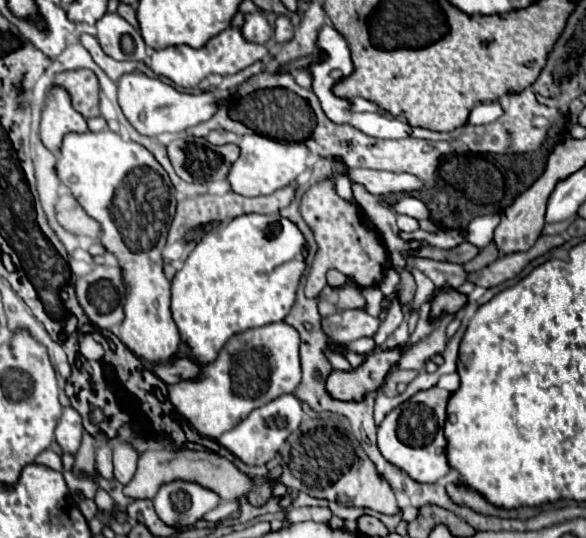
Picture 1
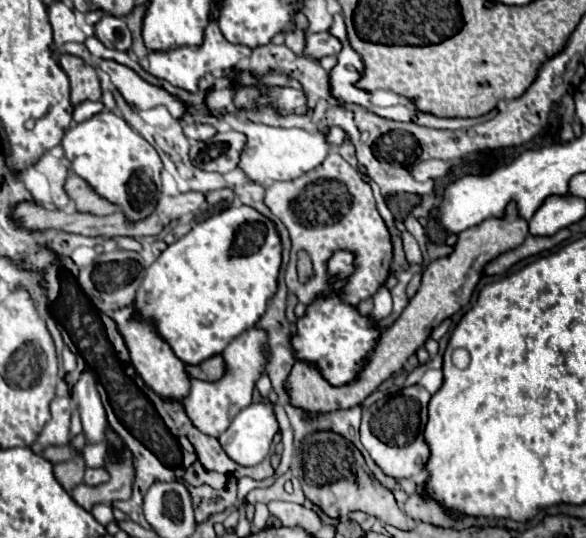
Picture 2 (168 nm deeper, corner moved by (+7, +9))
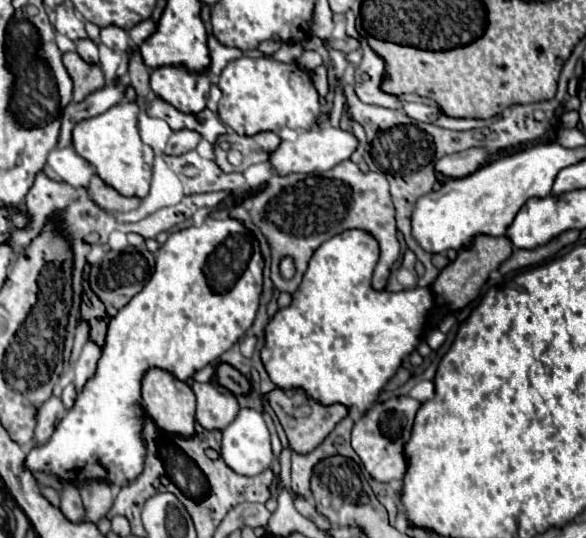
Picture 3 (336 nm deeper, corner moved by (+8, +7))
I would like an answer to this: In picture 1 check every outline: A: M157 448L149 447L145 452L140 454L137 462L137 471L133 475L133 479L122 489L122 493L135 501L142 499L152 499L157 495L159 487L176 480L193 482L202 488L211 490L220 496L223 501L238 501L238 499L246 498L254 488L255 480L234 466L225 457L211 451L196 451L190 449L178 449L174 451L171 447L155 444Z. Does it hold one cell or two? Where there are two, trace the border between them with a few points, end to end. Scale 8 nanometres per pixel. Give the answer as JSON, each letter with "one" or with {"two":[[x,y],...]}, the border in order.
{"A":"one"}

